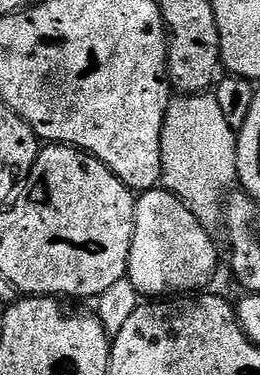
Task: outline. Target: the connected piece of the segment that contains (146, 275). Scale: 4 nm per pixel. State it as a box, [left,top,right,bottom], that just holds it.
[127,188,218,298]

